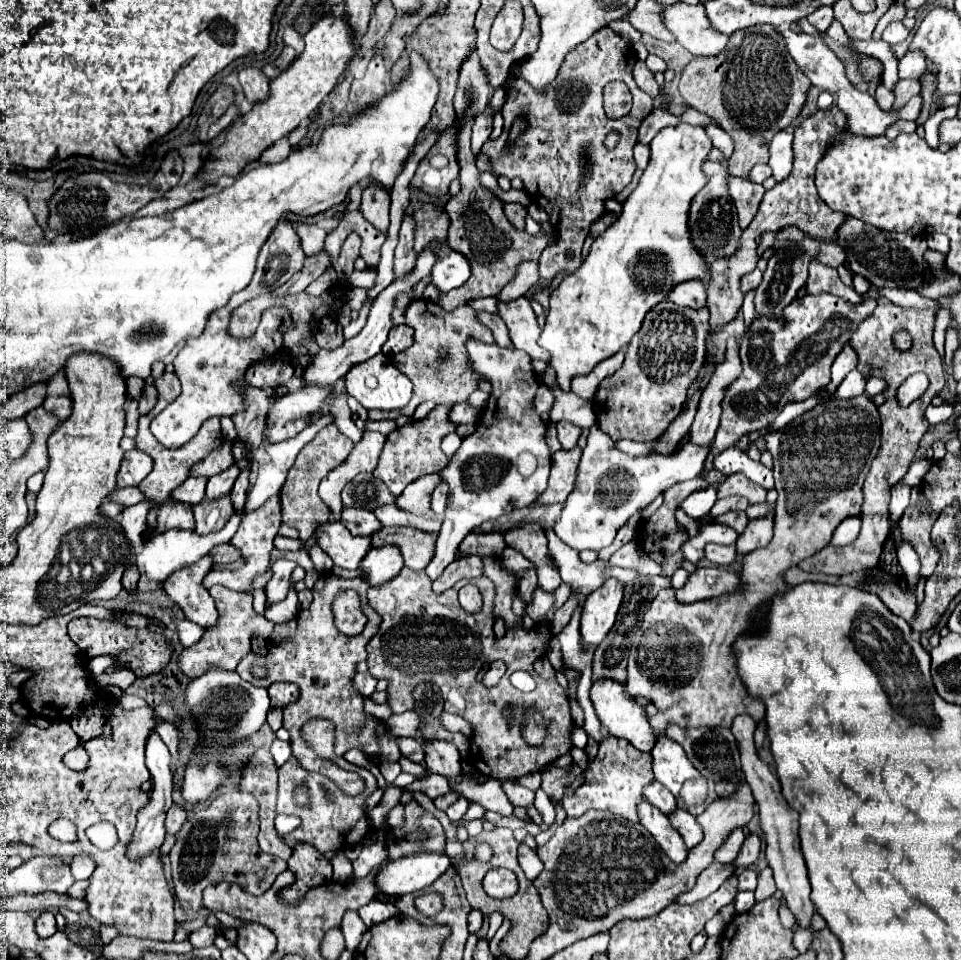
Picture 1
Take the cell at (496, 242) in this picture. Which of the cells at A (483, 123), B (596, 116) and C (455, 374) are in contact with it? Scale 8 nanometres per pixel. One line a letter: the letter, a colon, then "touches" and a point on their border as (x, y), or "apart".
A: touches (470, 137)
B: touches (542, 251)
C: touches (453, 309)

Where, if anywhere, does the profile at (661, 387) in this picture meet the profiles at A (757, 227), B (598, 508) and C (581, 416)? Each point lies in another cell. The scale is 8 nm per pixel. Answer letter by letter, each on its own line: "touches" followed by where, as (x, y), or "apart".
A: touches (708, 321)
B: touches (604, 432)
C: touches (593, 410)

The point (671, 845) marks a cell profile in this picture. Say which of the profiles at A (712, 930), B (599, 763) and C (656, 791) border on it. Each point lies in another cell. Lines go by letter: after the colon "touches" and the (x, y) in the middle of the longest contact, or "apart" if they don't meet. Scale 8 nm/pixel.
A: apart
B: touches (637, 810)
C: touches (657, 808)

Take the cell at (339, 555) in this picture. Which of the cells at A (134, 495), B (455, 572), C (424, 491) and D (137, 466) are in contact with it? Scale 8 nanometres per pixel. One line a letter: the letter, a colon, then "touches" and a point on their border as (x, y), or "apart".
A: apart
B: apart
C: apart
D: apart

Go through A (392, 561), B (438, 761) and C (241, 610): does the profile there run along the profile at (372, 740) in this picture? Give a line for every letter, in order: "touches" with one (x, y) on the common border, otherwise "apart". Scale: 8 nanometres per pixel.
A: touches (366, 580)
B: apart
C: touches (242, 657)

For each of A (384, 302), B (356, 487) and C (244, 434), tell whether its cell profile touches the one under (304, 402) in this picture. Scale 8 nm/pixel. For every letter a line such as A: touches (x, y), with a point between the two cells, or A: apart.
A: touches (317, 384)
B: apart
C: touches (267, 415)

